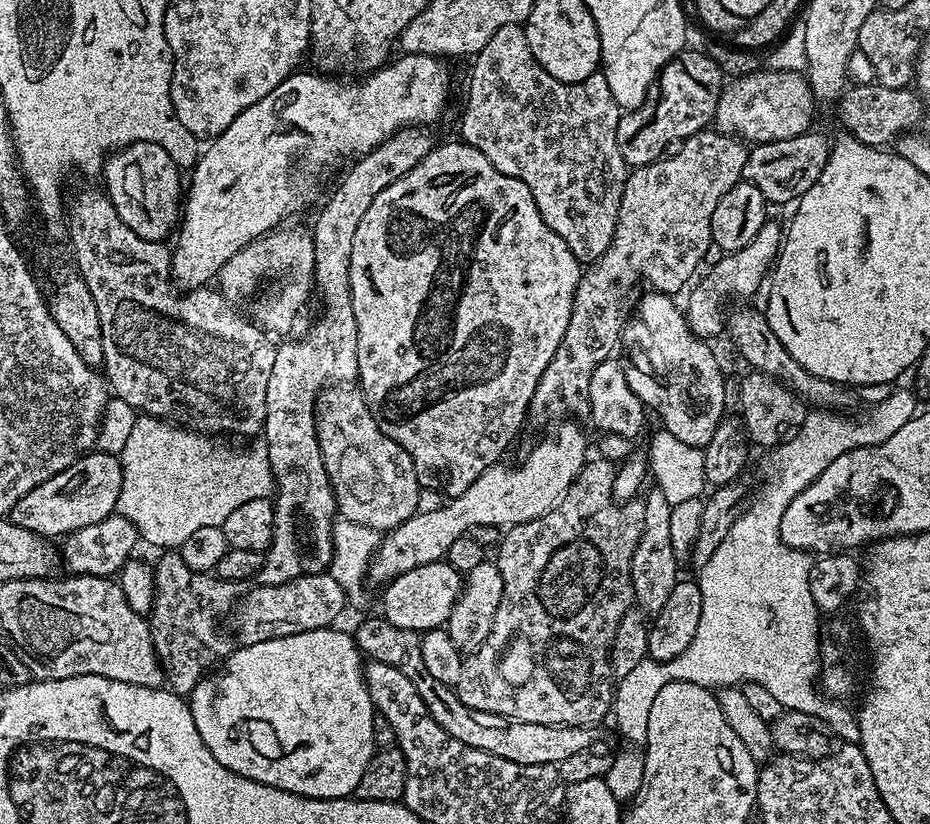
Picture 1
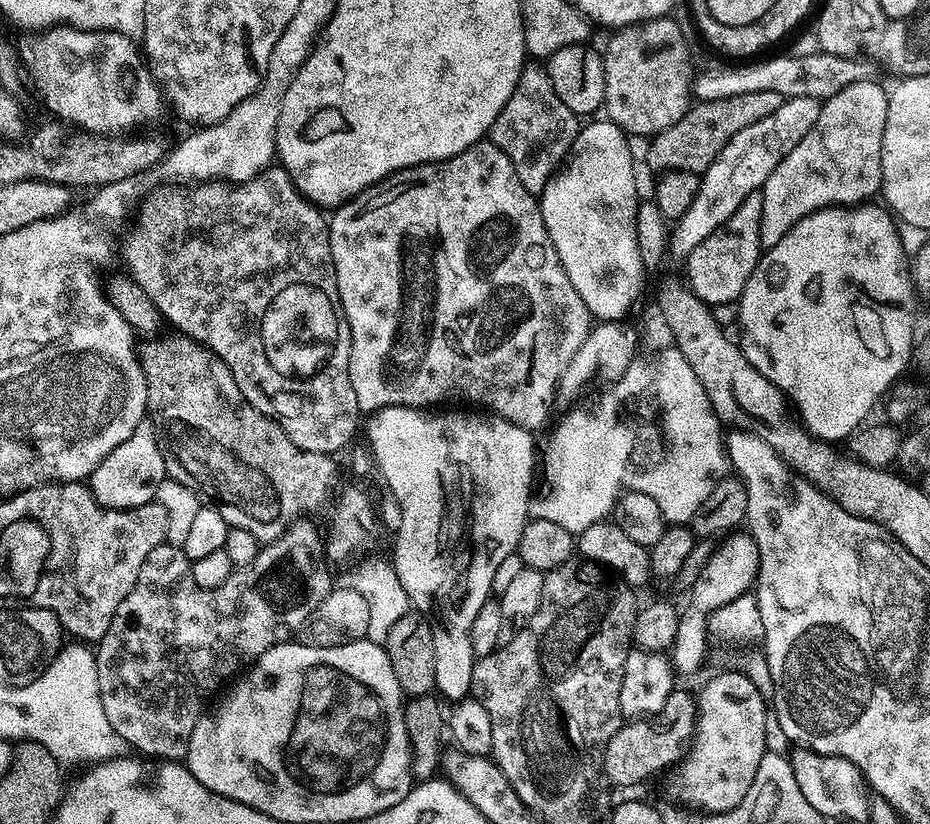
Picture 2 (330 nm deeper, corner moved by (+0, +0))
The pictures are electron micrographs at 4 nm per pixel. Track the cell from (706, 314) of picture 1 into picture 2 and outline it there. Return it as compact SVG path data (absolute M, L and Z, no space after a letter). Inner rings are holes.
M871 78L846 86L846 90L838 90L834 98L821 103L813 129L766 178L762 189L761 249L778 246L803 216L823 208L862 204L880 192L887 109L886 88Z

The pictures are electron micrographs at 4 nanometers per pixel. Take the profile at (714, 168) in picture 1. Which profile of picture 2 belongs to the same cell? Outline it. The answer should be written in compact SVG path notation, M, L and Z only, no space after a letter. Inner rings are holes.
M753 90L750 94L734 94L730 98L697 103L689 107L687 114L678 122L674 122L674 126L651 137L646 148L646 164L652 168L662 168L661 170L683 170L703 174L710 162L718 158L730 138L738 134L738 130L746 130L746 126L762 122L762 118L769 117L774 110L782 106L785 99L786 97L774 90Z

